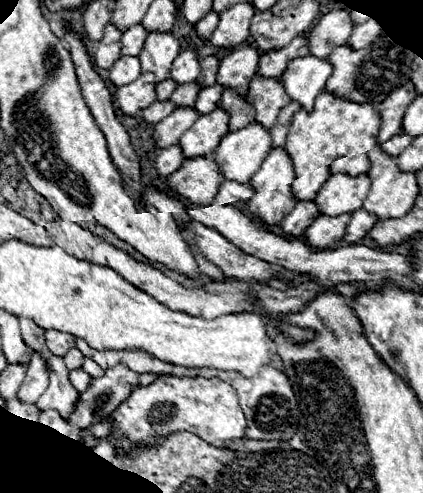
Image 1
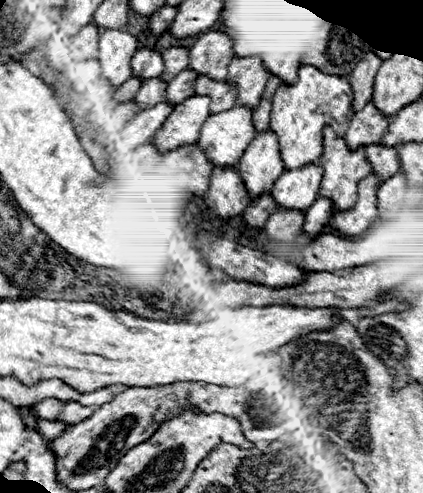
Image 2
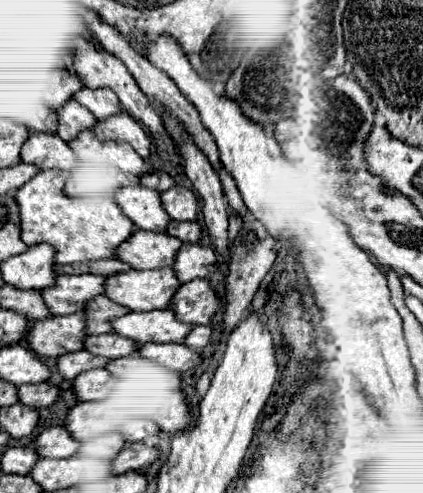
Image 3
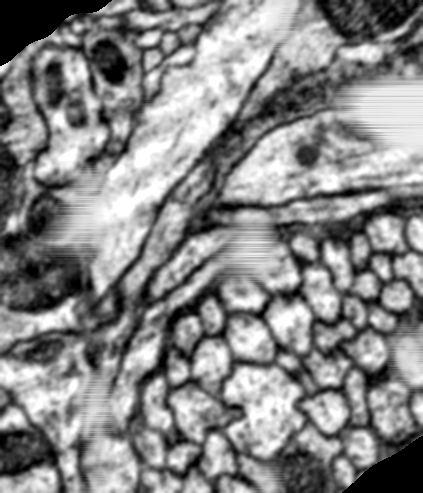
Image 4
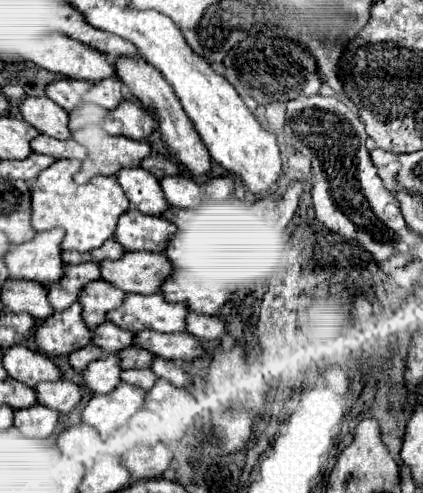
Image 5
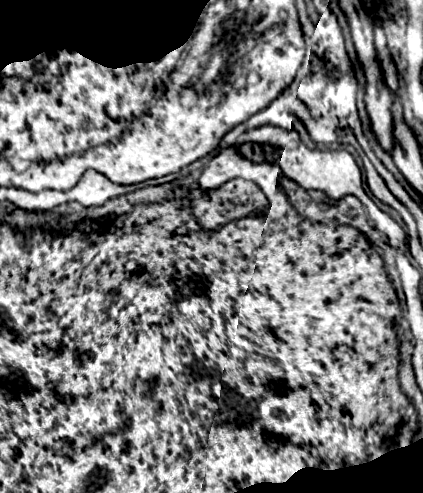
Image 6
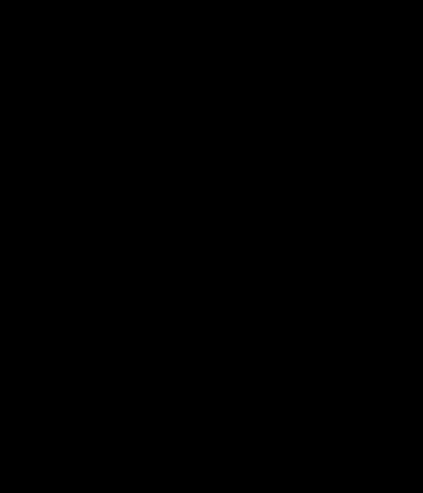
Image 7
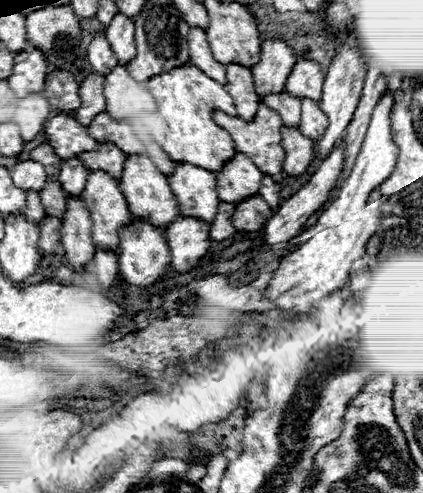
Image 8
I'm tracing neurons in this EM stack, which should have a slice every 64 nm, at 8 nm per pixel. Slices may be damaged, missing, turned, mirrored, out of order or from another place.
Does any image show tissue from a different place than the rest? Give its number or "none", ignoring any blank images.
6

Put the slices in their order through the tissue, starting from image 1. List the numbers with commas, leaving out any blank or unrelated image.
1, 4, 2, 3, 8, 5

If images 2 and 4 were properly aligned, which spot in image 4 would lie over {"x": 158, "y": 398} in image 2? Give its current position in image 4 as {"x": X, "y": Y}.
{"x": 118, "y": 117}

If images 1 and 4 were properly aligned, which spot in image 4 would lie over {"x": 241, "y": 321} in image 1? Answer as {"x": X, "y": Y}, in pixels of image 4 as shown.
{"x": 142, "y": 232}

